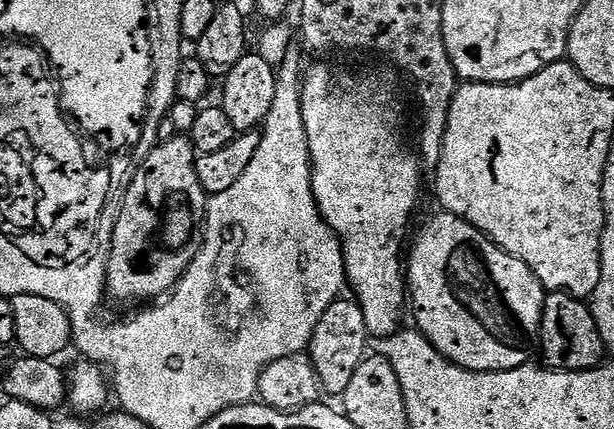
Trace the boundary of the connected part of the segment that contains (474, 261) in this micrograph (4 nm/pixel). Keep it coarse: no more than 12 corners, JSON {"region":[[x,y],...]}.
{"region":[[446,211],[405,261],[414,328],[453,364],[536,352],[537,275]]}

